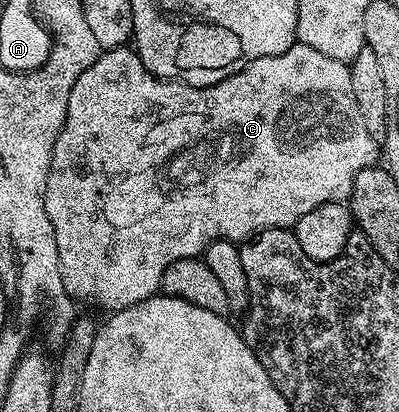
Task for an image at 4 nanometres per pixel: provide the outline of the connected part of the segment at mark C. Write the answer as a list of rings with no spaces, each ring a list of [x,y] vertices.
[[[296,41],[284,55],[266,55],[261,57],[257,61],[250,63],[245,69],[233,73],[233,77],[225,77],[225,81],[221,81],[217,85],[209,85],[208,87],[194,87],[188,83],[180,83],[178,79],[158,79],[152,71],[145,69],[139,52],[130,46],[124,45],[104,50],[97,57],[97,61],[93,61],[93,65],[89,65],[89,69],[85,69],[85,73],[81,73],[81,77],[77,77],[77,85],[73,85],[73,93],[69,93],[67,120],[57,137],[57,141],[53,145],[53,157],[49,165],[49,181],[45,185],[45,213],[49,213],[49,221],[53,221],[57,253],[59,254],[61,281],[72,300],[78,301],[80,304],[82,304],[81,302],[92,303],[95,307],[104,307],[104,312],[107,313],[129,309],[129,305],[137,305],[141,301],[151,298],[152,295],[159,291],[161,277],[165,273],[165,269],[169,269],[169,265],[173,265],[173,261],[178,259],[194,259],[202,256],[203,251],[208,245],[218,239],[246,241],[258,235],[260,231],[267,231],[271,227],[294,228],[296,221],[301,217],[305,217],[305,213],[309,213],[312,209],[317,209],[317,205],[342,203],[350,200],[351,190],[353,189],[353,177],[357,177],[357,173],[361,173],[361,169],[376,166],[376,163],[377,141],[371,136],[369,129],[365,129],[365,121],[361,121],[361,108],[358,107],[357,97],[353,94],[350,66],[337,61],[333,57],[325,57],[325,53],[317,53],[317,49],[309,49],[309,45]]]

